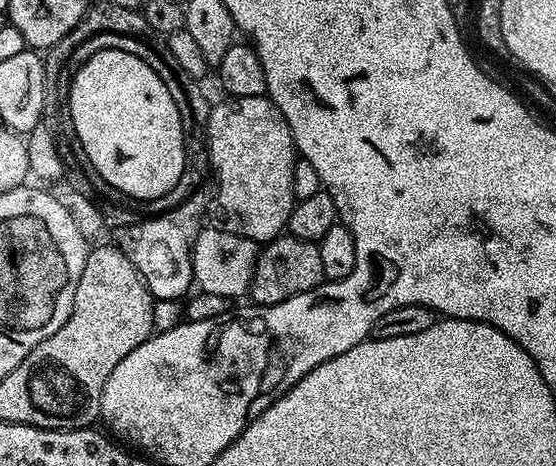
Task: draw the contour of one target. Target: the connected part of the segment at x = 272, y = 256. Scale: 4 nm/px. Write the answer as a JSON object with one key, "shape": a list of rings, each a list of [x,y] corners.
{"shape":[[[281,233],[259,248],[252,274],[250,299],[253,304],[262,307],[277,307],[282,301],[298,293],[306,293],[323,282],[325,277],[319,243],[311,243],[305,239]]]}

